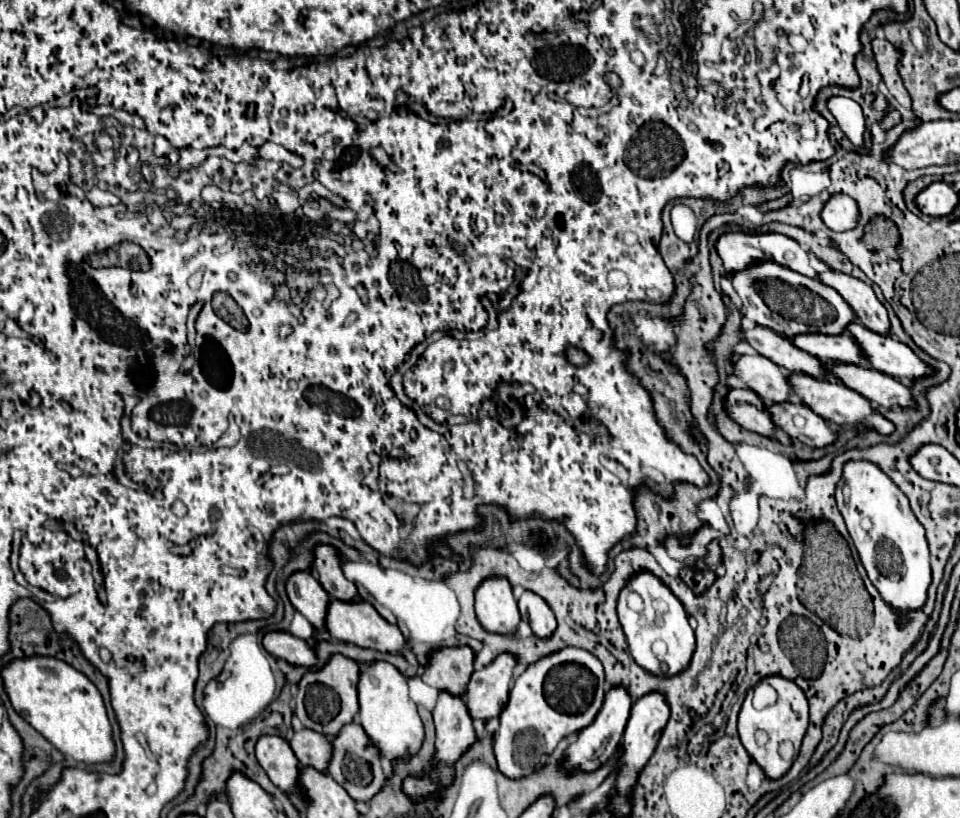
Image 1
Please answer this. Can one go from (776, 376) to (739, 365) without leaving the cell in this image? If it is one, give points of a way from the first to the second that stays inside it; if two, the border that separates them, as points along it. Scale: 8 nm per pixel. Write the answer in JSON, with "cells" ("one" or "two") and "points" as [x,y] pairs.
{"cells":"one","points":[[758,371]]}

